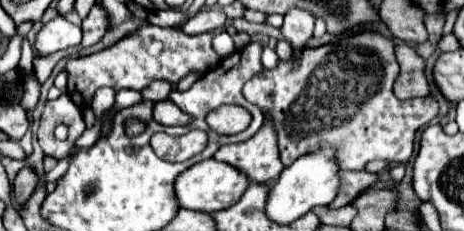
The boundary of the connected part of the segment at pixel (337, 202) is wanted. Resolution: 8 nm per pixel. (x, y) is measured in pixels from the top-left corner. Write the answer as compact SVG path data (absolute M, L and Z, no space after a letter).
M343 171L341 173L341 191L337 193L337 199L333 199L331 207L349 205L363 189L371 187L375 181L377 181L375 173L367 173L367 171Z

